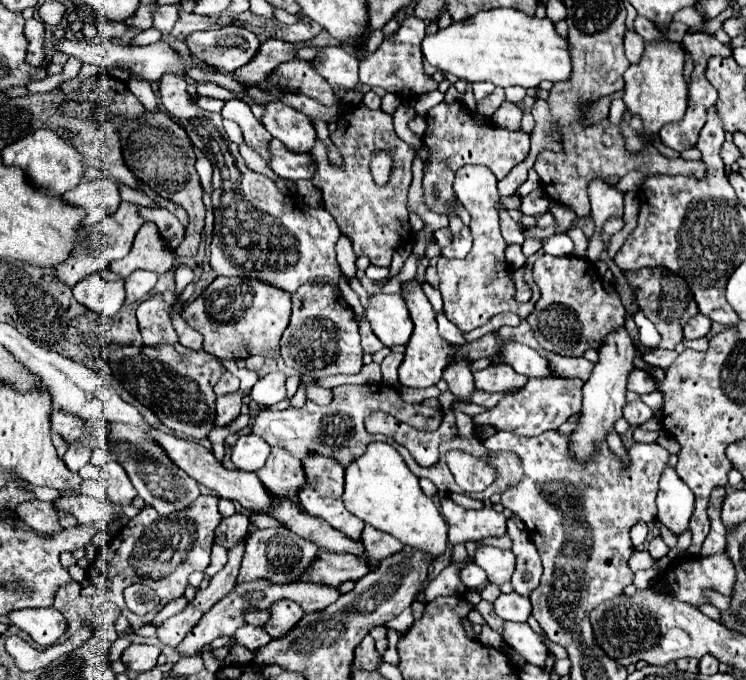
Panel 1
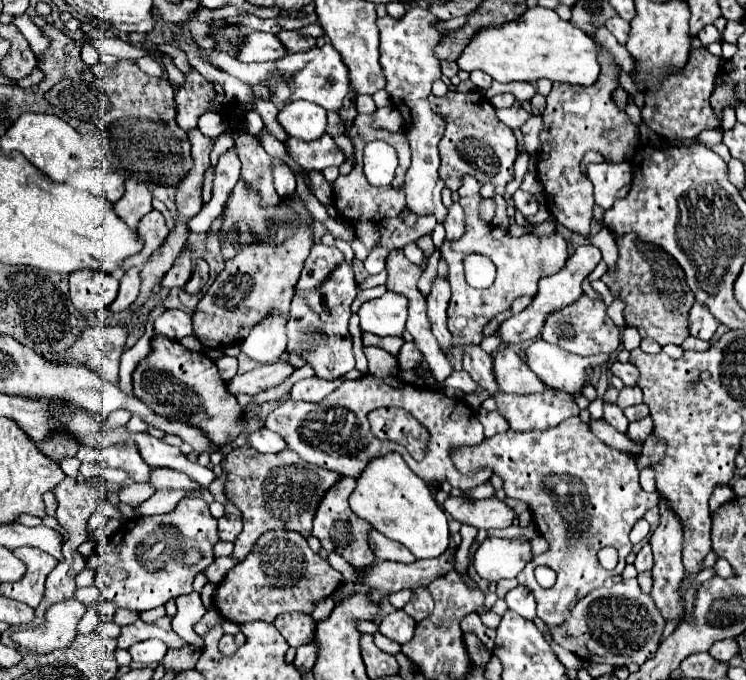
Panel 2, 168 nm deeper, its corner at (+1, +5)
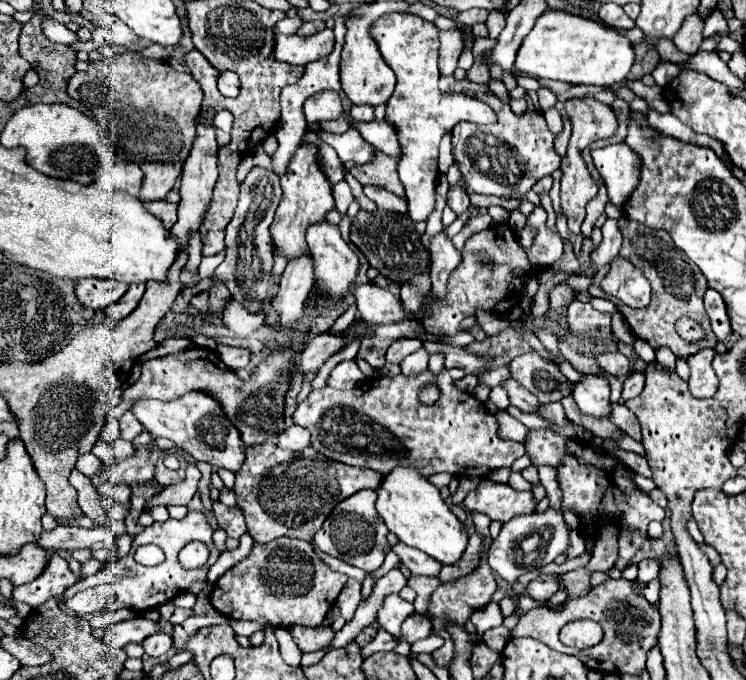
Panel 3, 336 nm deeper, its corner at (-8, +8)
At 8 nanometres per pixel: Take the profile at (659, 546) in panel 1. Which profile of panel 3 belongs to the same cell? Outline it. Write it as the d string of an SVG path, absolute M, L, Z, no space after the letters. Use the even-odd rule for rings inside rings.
M648 558L648 560L642 560L638 564L640 572L638 572L638 582L650 582L654 578L658 578L658 562L654 558Z

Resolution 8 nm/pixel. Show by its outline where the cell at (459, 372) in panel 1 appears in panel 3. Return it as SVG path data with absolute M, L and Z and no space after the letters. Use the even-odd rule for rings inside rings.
M440 232L440 234L436 234L432 238L430 258L432 258L432 270L430 270L430 276L432 276L432 292L436 294L436 300L438 302L444 302L448 278L456 270L456 266L460 264L462 256L454 248L454 244L444 236L444 232Z

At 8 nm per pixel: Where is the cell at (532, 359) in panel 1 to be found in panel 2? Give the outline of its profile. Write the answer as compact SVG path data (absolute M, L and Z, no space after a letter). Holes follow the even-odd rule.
M535 341L527 349L527 365L531 371L549 387L567 391L571 395L581 395L585 387L585 367L602 366L609 361L608 354L579 357L563 351L547 341Z

